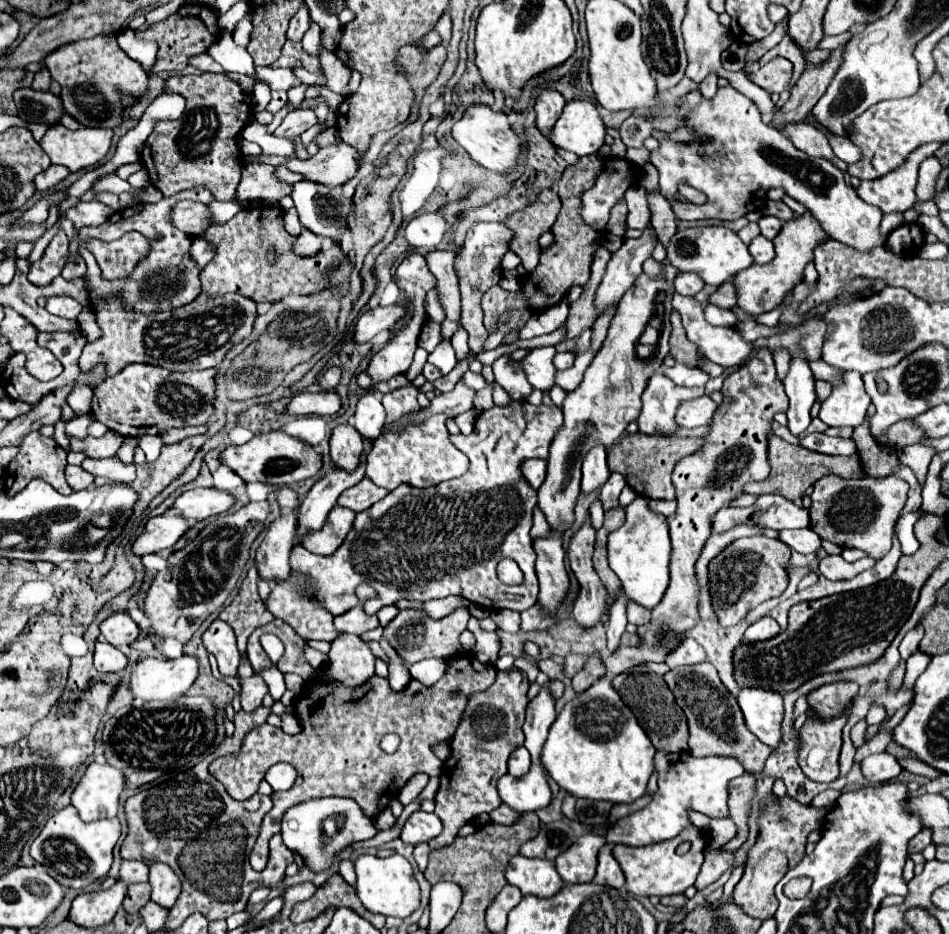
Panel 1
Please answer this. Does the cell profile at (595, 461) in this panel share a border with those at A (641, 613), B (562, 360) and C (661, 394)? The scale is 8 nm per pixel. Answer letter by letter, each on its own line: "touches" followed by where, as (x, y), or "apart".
A: apart
B: apart
C: apart

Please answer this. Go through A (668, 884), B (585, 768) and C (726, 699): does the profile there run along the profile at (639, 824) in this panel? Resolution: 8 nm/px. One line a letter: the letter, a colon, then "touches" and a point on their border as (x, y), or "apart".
A: touches (652, 843)
B: touches (654, 761)
C: touches (719, 755)

